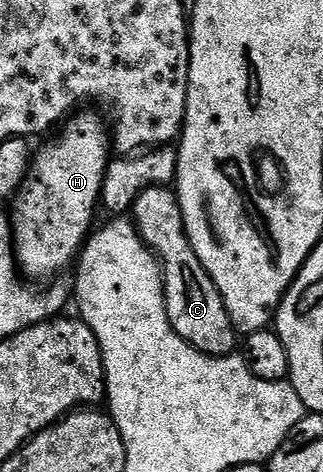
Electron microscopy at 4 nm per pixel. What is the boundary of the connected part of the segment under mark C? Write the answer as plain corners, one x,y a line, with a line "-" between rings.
169,187
145,189
135,199
132,219
138,225
142,241
160,258
166,313
176,334
209,356
231,355
239,343
239,333
235,332
234,323
230,321
224,298
220,298
220,290
216,290
208,270
200,266
200,258
196,258
196,250
192,250
177,195

